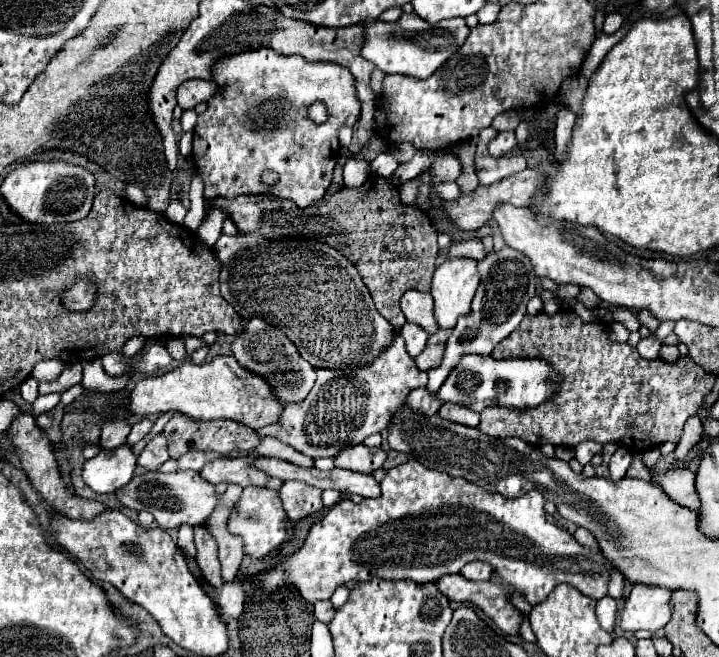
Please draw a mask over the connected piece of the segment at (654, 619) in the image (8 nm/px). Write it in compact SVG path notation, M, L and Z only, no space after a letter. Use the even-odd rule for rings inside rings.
M634 586L620 612L624 632L660 632L670 620L670 592L654 586Z

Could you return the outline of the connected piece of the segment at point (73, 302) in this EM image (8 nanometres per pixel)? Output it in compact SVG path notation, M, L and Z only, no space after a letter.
M78 280L70 290L64 294L64 304L68 310L88 310L94 304L94 286L90 280Z

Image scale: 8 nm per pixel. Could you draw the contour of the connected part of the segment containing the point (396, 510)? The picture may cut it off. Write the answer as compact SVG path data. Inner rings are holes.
M408 460L406 464L388 470L380 486L380 498L364 498L360 504L354 504L350 498L340 500L310 528L304 546L294 556L260 576L262 588L276 590L290 584L302 598L316 602L328 600L336 586L348 584L350 580L366 582L372 578L396 578L426 584L438 580L442 574L460 572L468 562L482 560L492 566L492 572L500 582L510 584L512 594L524 596L532 606L544 602L558 584L570 584L594 600L608 594L608 568L612 568L612 564L606 562L598 550L580 546L570 532L560 532L558 526L548 524L544 512L546 500L538 490L530 490L520 498L506 498L498 492L486 492L464 478L452 478L446 472L430 470L418 460Z

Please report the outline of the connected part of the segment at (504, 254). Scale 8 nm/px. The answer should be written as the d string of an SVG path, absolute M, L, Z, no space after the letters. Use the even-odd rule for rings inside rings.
M504 246L500 252L490 252L482 262L478 262L478 270L482 280L476 290L472 310L468 316L458 318L458 324L454 326L452 336L446 342L442 364L428 370L426 390L430 394L436 394L436 390L442 386L450 370L460 362L464 354L488 356L498 342L502 342L512 330L516 330L526 314L528 300L536 294L536 274L530 260L510 246Z

